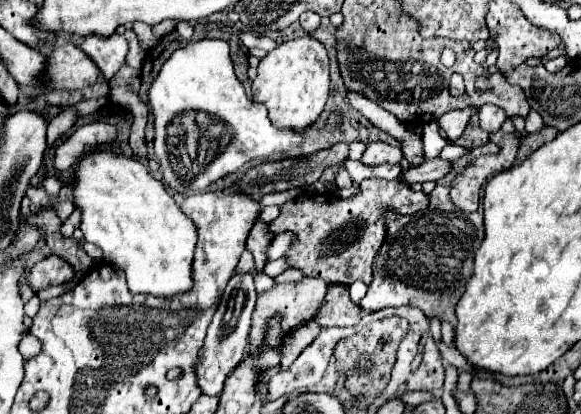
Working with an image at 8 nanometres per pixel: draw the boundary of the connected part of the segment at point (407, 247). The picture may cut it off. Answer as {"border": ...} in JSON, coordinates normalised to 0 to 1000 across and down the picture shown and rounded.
{"border":[[[754,437],[740,466],[740,495],[726,514],[692,524],[685,514],[664,519],[664,577],[644,621],[640,684],[633,708],[616,732],[630,751],[661,742],[709,737],[733,756],[750,761],[757,775],[785,785],[781,742],[802,693],[816,650],[816,592],[833,577],[830,514],[799,514],[775,486],[775,442]]]}

